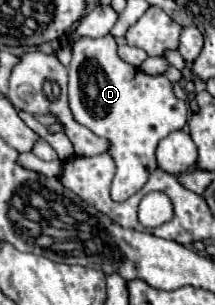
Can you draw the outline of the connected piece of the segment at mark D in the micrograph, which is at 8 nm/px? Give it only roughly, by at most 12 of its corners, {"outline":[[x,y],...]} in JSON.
{"outline":[[114,36],[76,40],[70,110],[106,138],[110,196],[158,168],[188,104],[164,74],[122,62]]}

